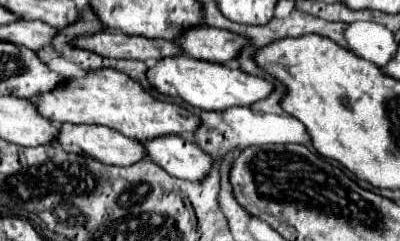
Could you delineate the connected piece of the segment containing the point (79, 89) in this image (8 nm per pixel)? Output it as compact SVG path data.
M90 69L84 77L70 77L68 85L60 85L60 89L52 89L52 93L42 93L32 99L40 113L48 117L54 125L60 123L94 123L106 125L124 133L126 137L144 141L160 135L180 135L194 133L200 125L200 119L174 103L162 103L154 99L148 91L144 91L136 81L116 69Z

